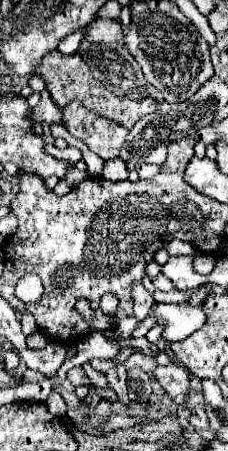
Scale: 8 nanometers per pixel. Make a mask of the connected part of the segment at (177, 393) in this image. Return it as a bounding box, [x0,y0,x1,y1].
[154,361,190,403]

